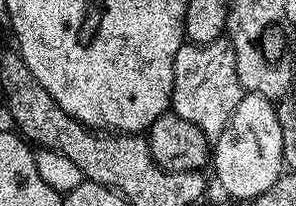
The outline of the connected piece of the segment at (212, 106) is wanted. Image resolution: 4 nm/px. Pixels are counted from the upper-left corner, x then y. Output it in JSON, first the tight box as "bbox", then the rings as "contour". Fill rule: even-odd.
{"bbox":[170,41,245,140],"contour":[[[227,41],[201,43],[199,45],[185,45],[180,48],[178,58],[172,63],[172,92],[170,107],[186,121],[190,121],[197,129],[208,136],[209,140],[216,138],[226,129],[228,118],[238,109],[238,101],[245,94],[245,90],[238,81],[238,69],[234,61],[232,44]]]}

